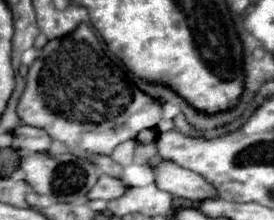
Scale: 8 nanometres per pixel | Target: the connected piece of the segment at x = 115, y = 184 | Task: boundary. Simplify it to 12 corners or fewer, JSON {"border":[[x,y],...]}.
{"border":[[100,176],[88,198],[114,200],[126,184],[114,176]]}

